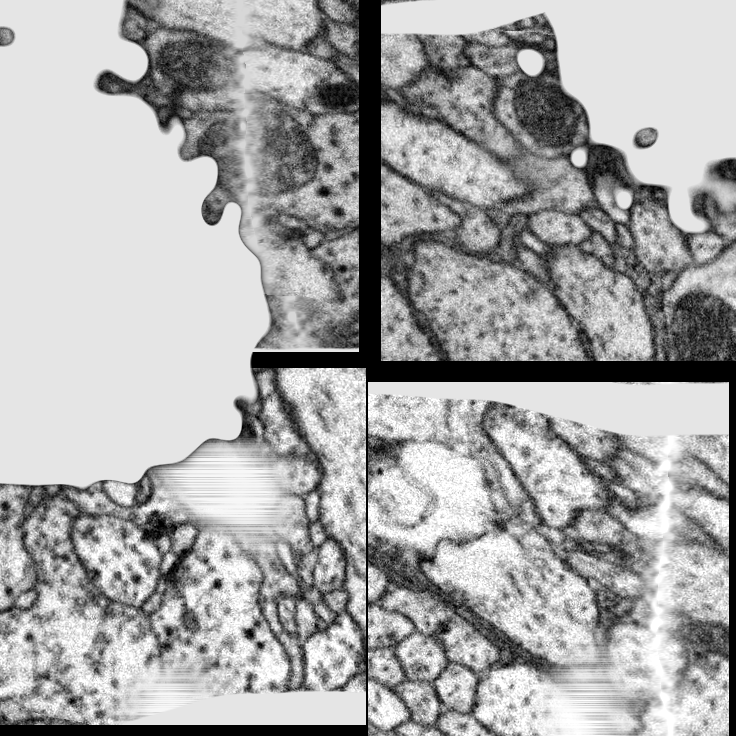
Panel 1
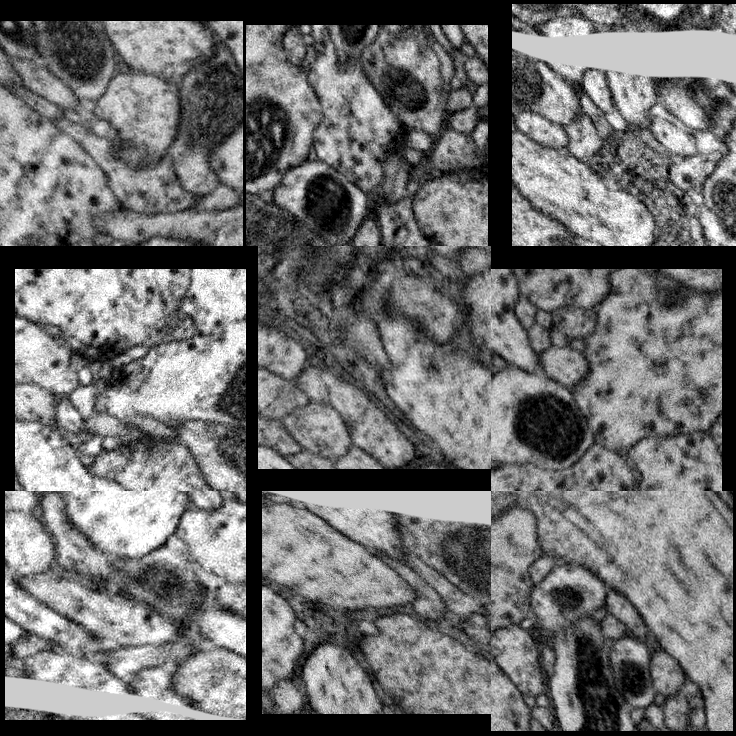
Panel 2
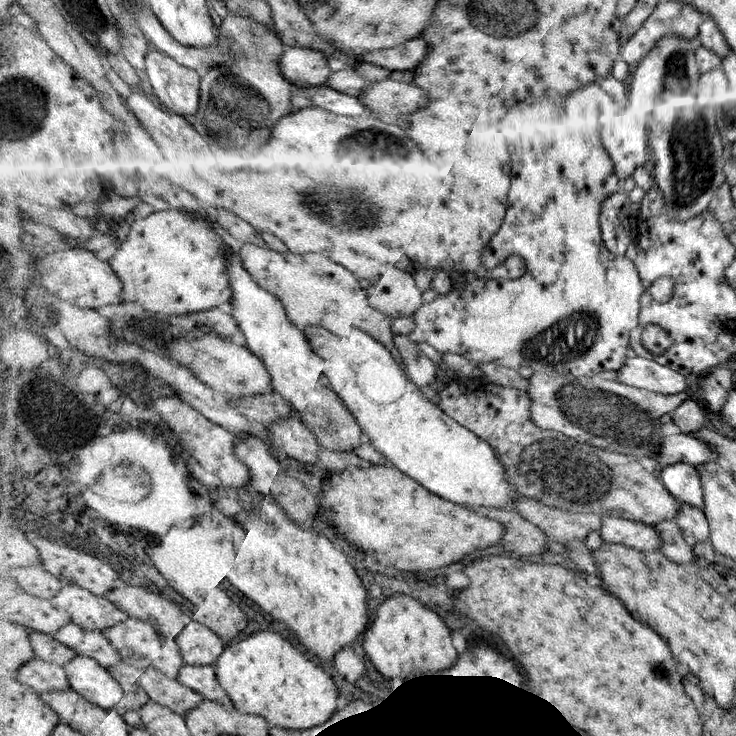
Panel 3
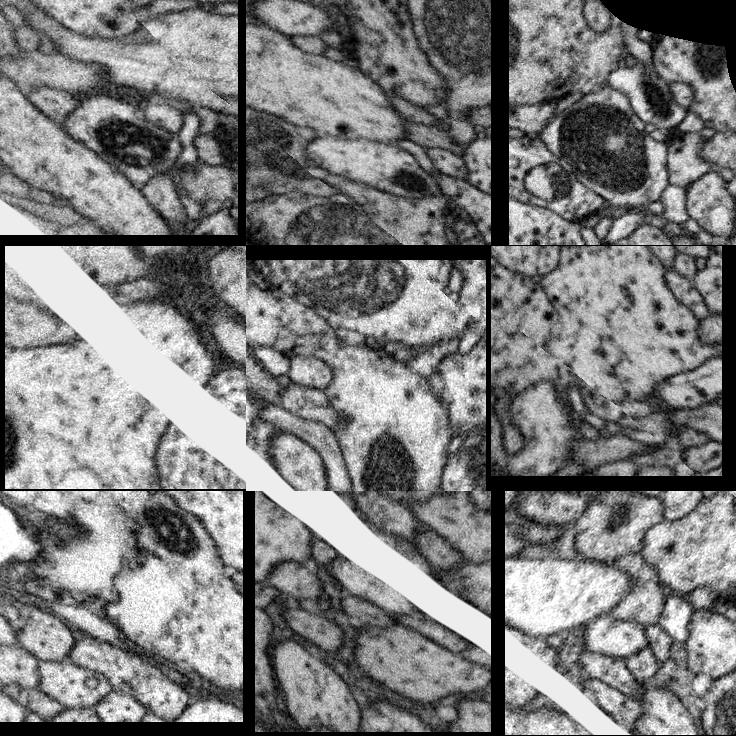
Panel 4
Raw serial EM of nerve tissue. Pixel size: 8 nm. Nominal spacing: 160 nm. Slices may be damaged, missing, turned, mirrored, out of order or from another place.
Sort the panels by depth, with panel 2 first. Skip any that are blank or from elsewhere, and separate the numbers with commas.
2, 3, 1, 4

